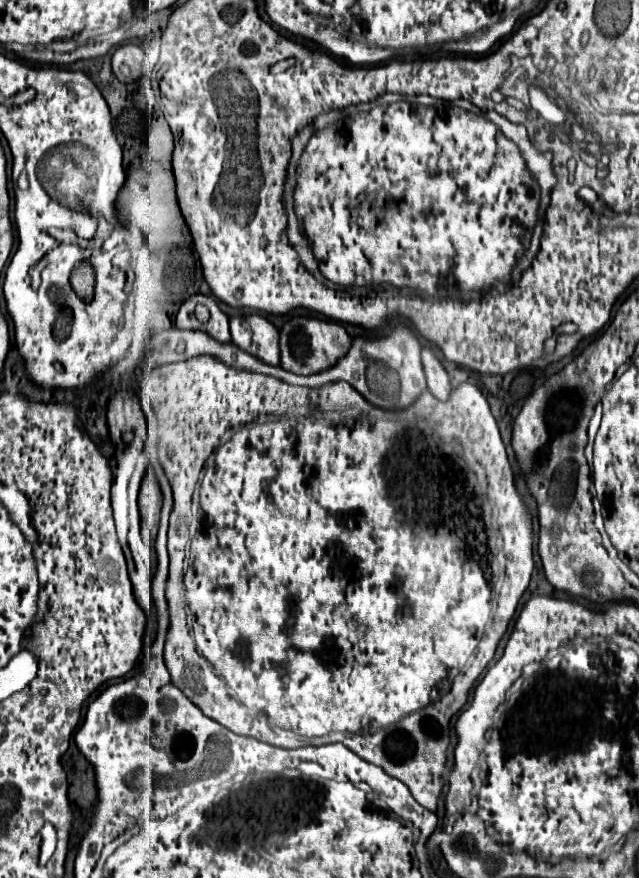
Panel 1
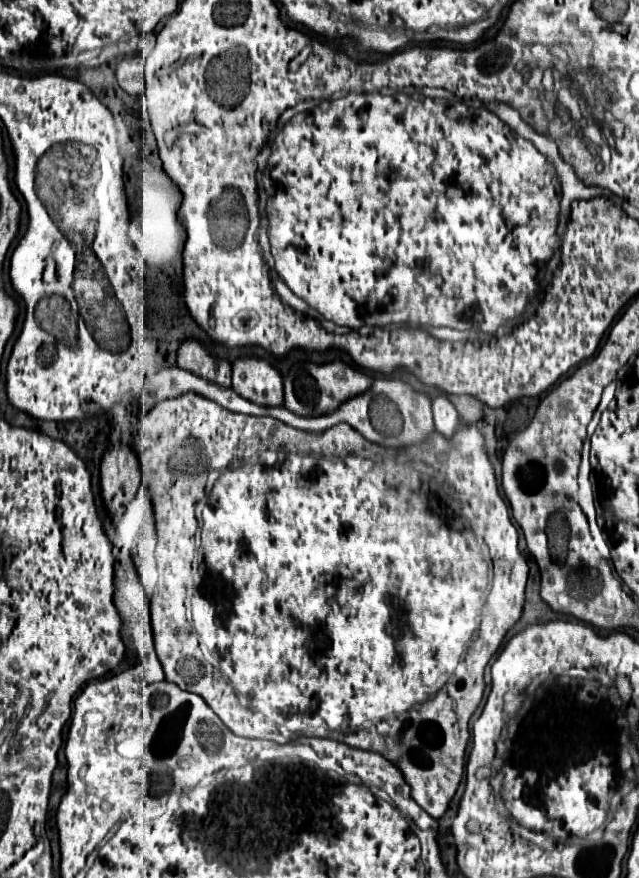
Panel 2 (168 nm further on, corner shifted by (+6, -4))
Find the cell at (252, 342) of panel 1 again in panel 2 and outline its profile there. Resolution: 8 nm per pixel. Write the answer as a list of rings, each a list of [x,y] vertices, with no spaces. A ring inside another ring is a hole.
[[[252,355],[238,357],[232,363],[232,387],[246,399],[260,405],[282,405],[282,375],[278,367],[266,359]]]

